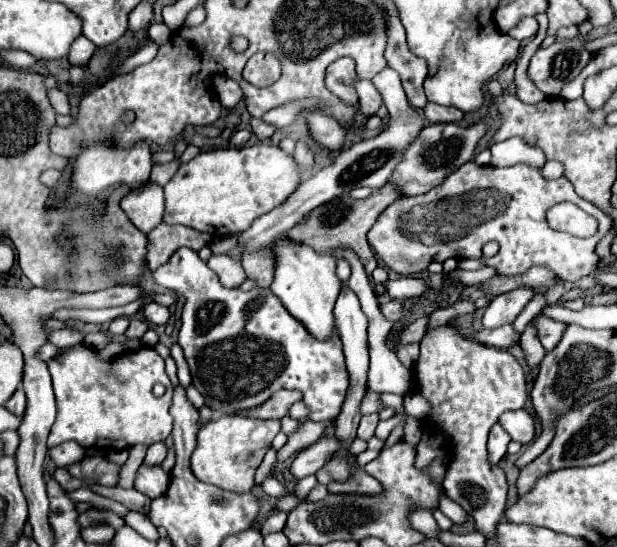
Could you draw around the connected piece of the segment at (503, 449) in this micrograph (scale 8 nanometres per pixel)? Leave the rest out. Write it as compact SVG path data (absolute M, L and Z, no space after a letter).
M495 424L491 428L491 432L489 432L489 442L487 442L487 450L489 450L491 464L501 462L501 458L507 454L507 444L509 442L511 442L509 434L499 424Z

